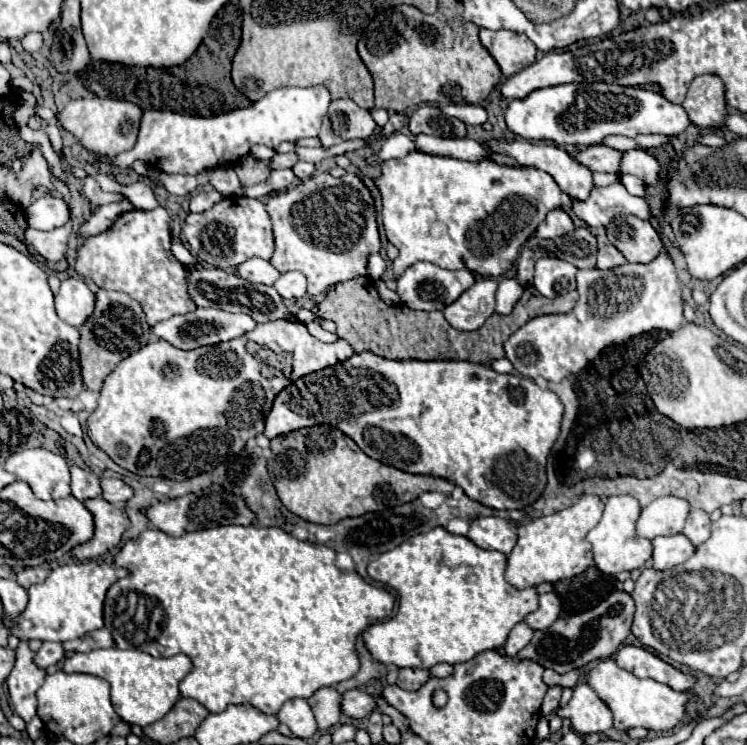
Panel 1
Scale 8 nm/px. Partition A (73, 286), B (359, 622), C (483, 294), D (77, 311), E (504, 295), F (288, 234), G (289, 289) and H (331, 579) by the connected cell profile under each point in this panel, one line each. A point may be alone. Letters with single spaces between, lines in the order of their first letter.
A D
B H
C
E
F
G

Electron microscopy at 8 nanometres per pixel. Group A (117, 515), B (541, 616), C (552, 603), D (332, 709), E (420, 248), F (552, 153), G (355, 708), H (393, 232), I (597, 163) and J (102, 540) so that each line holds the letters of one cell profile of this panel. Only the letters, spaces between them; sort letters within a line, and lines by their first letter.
A J
B C
D
E H
F
G
I

